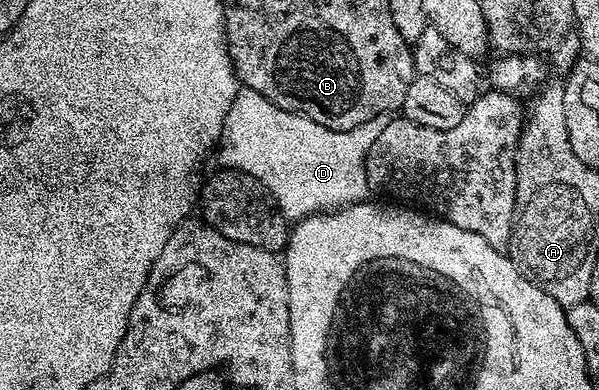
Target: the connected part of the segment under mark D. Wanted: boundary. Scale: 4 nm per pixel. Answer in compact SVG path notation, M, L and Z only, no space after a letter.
M240 89L232 101L232 109L228 109L228 117L224 117L224 129L216 144L216 156L223 168L243 171L260 181L278 207L285 207L289 215L306 218L308 215L329 213L340 207L349 207L352 203L363 202L371 194L366 180L366 158L368 149L372 149L372 141L380 137L387 121L387 116L378 115L351 131L333 131L324 125L316 125L316 121L308 117L272 105L272 101L260 97L260 93Z

